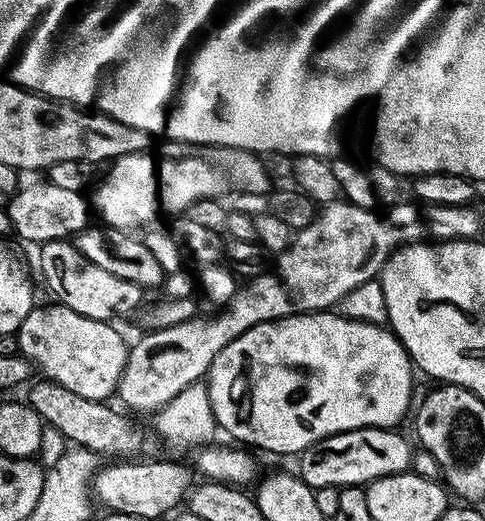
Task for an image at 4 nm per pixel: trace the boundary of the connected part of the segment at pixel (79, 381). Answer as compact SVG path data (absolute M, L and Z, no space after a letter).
M59 304L44 307L33 305L32 311L22 320L16 331L16 348L18 354L32 362L35 369L47 381L62 384L70 388L77 396L86 396L86 400L108 402L117 393L120 377L126 368L130 349L129 343L115 330L112 322L90 320L74 308Z

